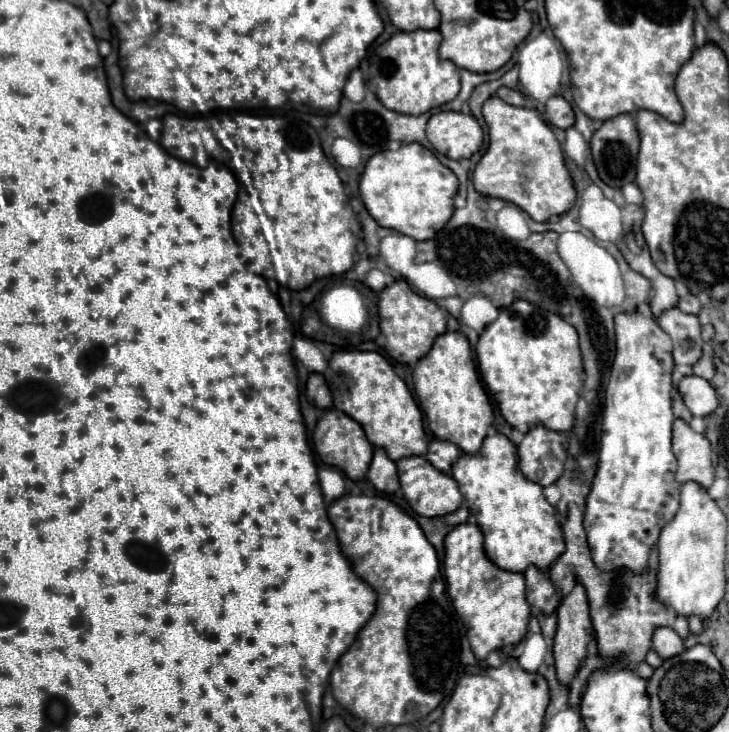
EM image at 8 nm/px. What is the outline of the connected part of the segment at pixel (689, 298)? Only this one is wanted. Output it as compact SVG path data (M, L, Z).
M686 295L680 299L678 303L678 309L684 311L684 313L692 313L692 315L698 315L700 313L700 301L696 295Z

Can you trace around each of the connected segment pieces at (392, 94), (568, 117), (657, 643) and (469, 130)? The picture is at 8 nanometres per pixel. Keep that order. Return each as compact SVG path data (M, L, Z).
M416 29L412 33L396 31L370 61L370 85L384 107L406 113L422 115L452 101L460 91L458 67L452 61L438 57L442 35L436 29Z
M554 95L552 99L546 101L546 113L544 113L546 121L560 127L560 129L568 129L574 125L574 111L570 107L570 103L560 97L560 95Z
M668 627L656 629L654 639L652 639L652 647L660 655L660 659L670 659L672 655L680 655L680 651L684 651L684 643L678 637L678 633Z
M440 111L428 119L426 135L432 147L450 159L472 157L484 141L484 133L474 115Z

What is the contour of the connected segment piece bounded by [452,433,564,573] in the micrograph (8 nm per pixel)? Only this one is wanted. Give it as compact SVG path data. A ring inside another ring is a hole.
M488 435L478 453L462 453L452 465L452 477L460 483L466 505L484 533L486 555L500 569L518 573L528 565L546 569L564 551L556 509L546 501L542 487L524 477L518 467L516 445L506 435Z

